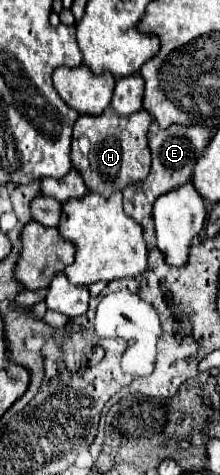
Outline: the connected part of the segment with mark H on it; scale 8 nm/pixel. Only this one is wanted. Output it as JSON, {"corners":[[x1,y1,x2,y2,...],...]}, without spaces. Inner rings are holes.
{"corners":[[108,107,100,115,80,115,74,125,72,139,72,165,80,171,90,191,98,191,100,195,112,195,116,189,124,189,134,181,146,179,150,171,150,151,146,131,152,123,152,117,142,109,134,115,118,115,112,107],[82,137,90,143,82,147]]}

